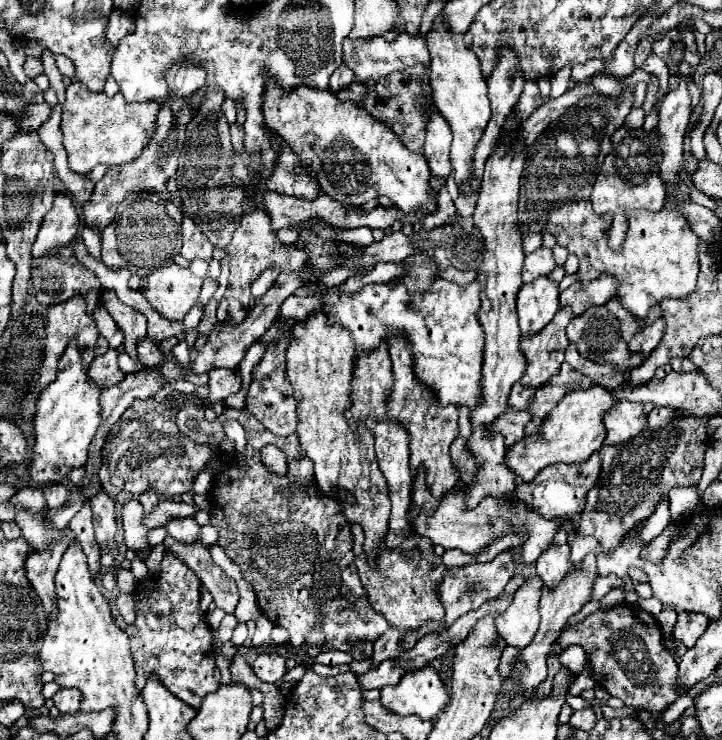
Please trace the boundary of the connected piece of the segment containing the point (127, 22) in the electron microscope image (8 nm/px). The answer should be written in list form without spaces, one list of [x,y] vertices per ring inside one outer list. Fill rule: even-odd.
[[[114,10],[108,18],[108,28],[106,28],[106,38],[110,40],[112,46],[116,46],[126,34],[134,32],[134,18],[126,12]]]

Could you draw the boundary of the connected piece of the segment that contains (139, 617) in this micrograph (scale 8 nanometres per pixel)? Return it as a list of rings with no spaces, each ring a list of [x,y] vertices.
[[[172,552],[164,554],[160,568],[152,586],[138,584],[132,592],[136,598],[136,620],[126,624],[122,618],[116,618],[116,624],[130,636],[136,688],[142,690],[148,676],[156,674],[174,696],[198,710],[202,698],[220,686],[216,678],[212,628],[200,610],[200,580]]]

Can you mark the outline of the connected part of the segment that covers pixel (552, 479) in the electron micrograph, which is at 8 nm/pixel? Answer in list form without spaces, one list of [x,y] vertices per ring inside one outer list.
[[[596,452],[582,464],[552,464],[552,466],[546,466],[532,482],[518,484],[514,496],[516,496],[516,500],[520,500],[520,504],[528,504],[528,508],[536,508],[536,512],[540,512],[540,516],[544,516],[546,520],[552,520],[552,518],[572,520],[584,510],[586,494],[598,482],[600,464],[602,464],[602,460]]]

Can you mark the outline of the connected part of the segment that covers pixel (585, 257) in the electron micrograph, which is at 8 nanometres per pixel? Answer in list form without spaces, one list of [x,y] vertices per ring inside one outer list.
[[[588,200],[568,202],[548,214],[544,232],[552,234],[560,246],[578,256],[580,282],[590,282],[602,274],[614,276],[618,280],[616,298],[620,298],[622,306],[634,316],[646,318],[652,304],[664,298],[686,298],[694,290],[698,276],[698,236],[692,232],[686,218],[670,208],[662,208],[660,212],[628,210],[626,220],[628,234],[620,252],[614,252],[606,238],[612,216],[596,214]]]

